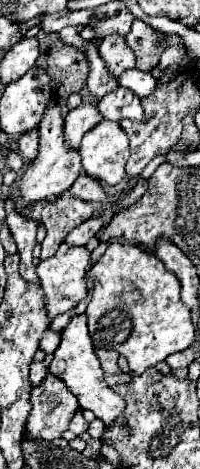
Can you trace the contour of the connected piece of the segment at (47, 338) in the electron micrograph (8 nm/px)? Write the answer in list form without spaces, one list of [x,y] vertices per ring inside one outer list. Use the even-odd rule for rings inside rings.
[[[46,330],[44,336],[42,336],[42,340],[40,340],[40,348],[42,348],[46,354],[52,354],[58,344],[60,344],[60,332]]]

